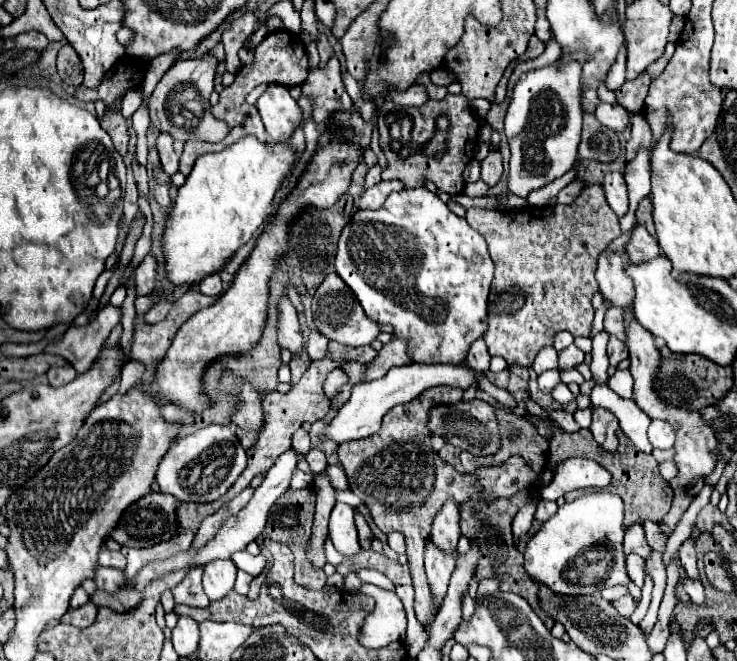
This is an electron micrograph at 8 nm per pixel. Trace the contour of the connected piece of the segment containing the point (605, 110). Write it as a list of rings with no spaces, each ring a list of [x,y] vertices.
[[[602,104],[596,108],[596,118],[610,130],[616,130],[620,132],[626,124],[628,124],[628,116],[624,116],[624,110],[622,106],[608,106],[608,104]]]

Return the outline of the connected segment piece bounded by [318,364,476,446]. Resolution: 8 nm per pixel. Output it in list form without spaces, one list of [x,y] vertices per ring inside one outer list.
[[[406,364],[406,366],[396,366],[390,368],[388,374],[380,380],[370,380],[364,384],[358,384],[352,390],[352,398],[338,410],[336,418],[332,418],[330,424],[326,424],[326,428],[320,432],[320,440],[332,440],[334,444],[344,444],[350,440],[358,440],[358,438],[368,438],[370,434],[376,434],[382,422],[382,416],[394,408],[396,404],[404,404],[414,400],[416,396],[420,396],[424,390],[432,388],[432,386],[458,386],[462,390],[466,390],[468,386],[476,384],[474,374],[464,366],[452,366],[452,364]]]

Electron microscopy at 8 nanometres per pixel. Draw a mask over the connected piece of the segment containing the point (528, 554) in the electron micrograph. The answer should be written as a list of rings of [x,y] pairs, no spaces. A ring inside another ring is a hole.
[[[600,490],[588,492],[574,502],[566,502],[558,512],[542,524],[542,528],[530,538],[524,552],[526,572],[550,586],[558,594],[574,594],[576,586],[626,586],[636,590],[626,572],[624,554],[624,504],[618,494]]]

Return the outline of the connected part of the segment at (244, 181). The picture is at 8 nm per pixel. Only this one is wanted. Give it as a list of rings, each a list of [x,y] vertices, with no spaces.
[[[244,136],[238,142],[226,146],[220,152],[204,154],[196,160],[190,176],[184,186],[178,190],[174,202],[174,212],[164,230],[164,252],[166,252],[166,270],[172,284],[200,284],[200,280],[212,272],[220,272],[222,264],[246,244],[256,230],[260,230],[270,212],[270,204],[286,176],[290,174],[296,162],[298,150],[290,142],[260,142],[258,138]]]

